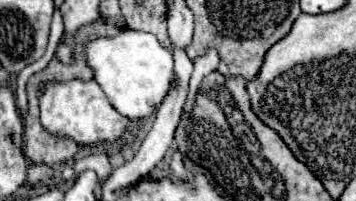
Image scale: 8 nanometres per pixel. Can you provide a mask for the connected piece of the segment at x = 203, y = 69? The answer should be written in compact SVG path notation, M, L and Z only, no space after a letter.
M209 49L203 57L197 57L193 63L195 63L195 71L193 71L191 79L189 79L189 91L187 91L187 99L185 99L185 105L183 105L183 111L187 111L187 113L193 109L193 101L197 97L201 81L205 79L205 75L213 73L217 69L217 65L219 65L217 51Z

